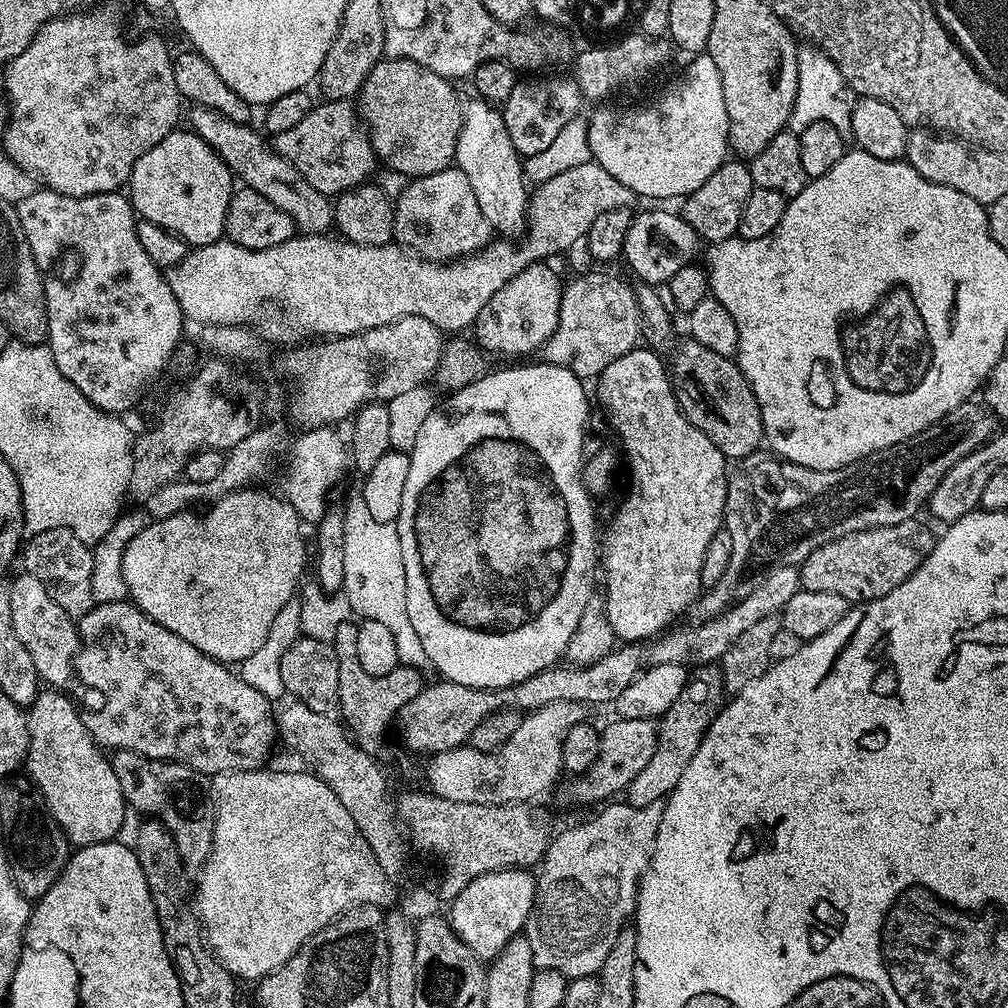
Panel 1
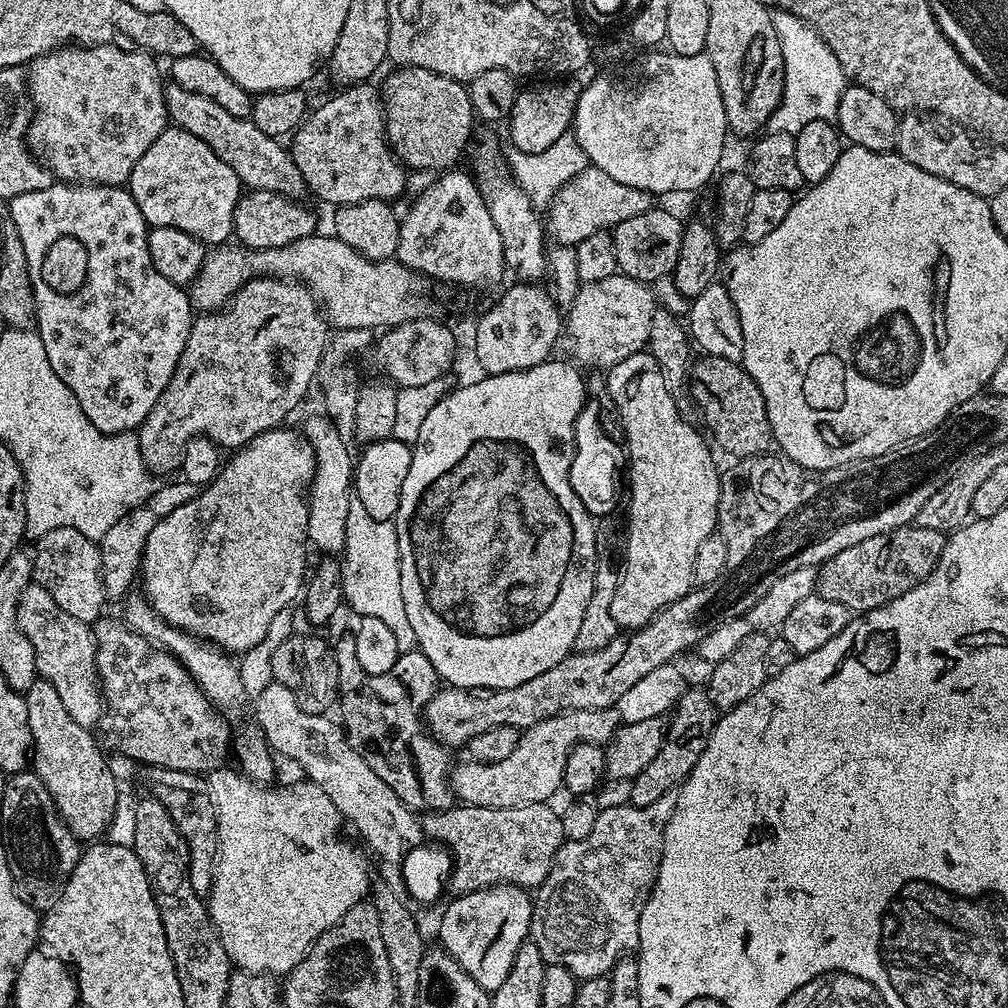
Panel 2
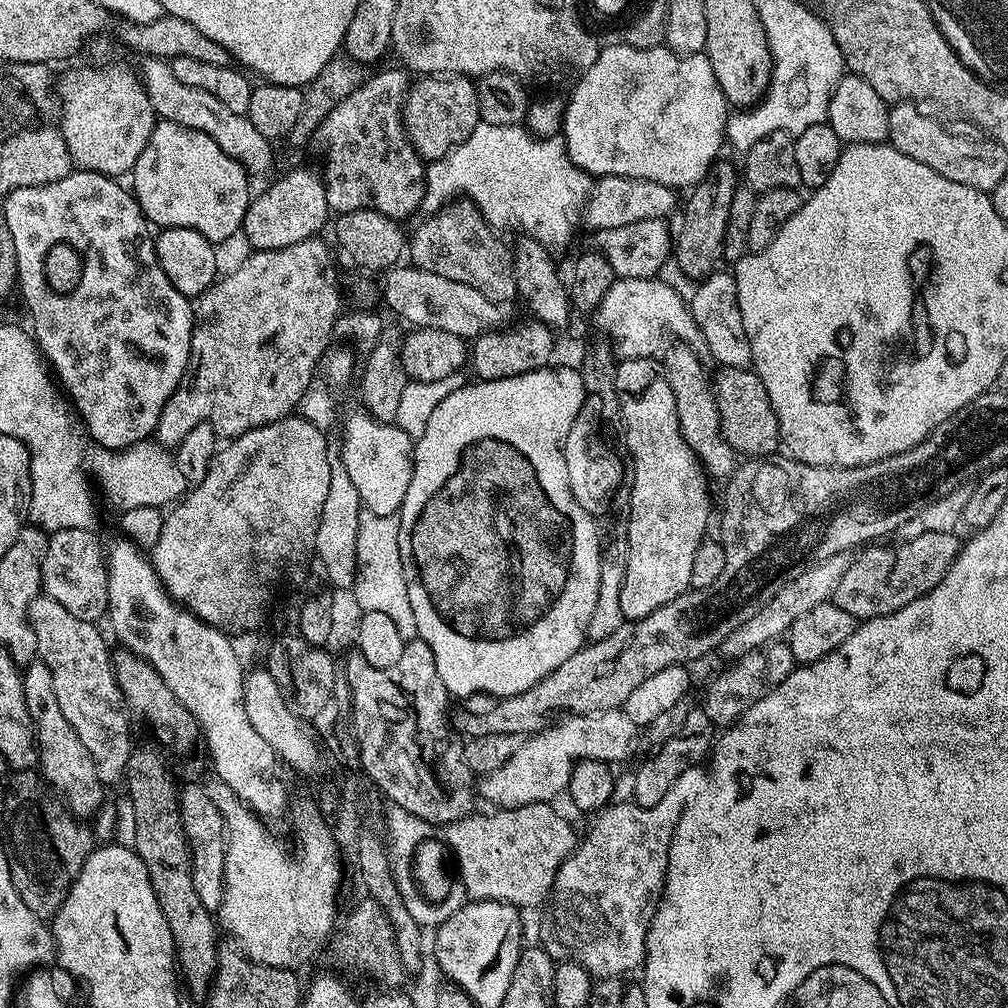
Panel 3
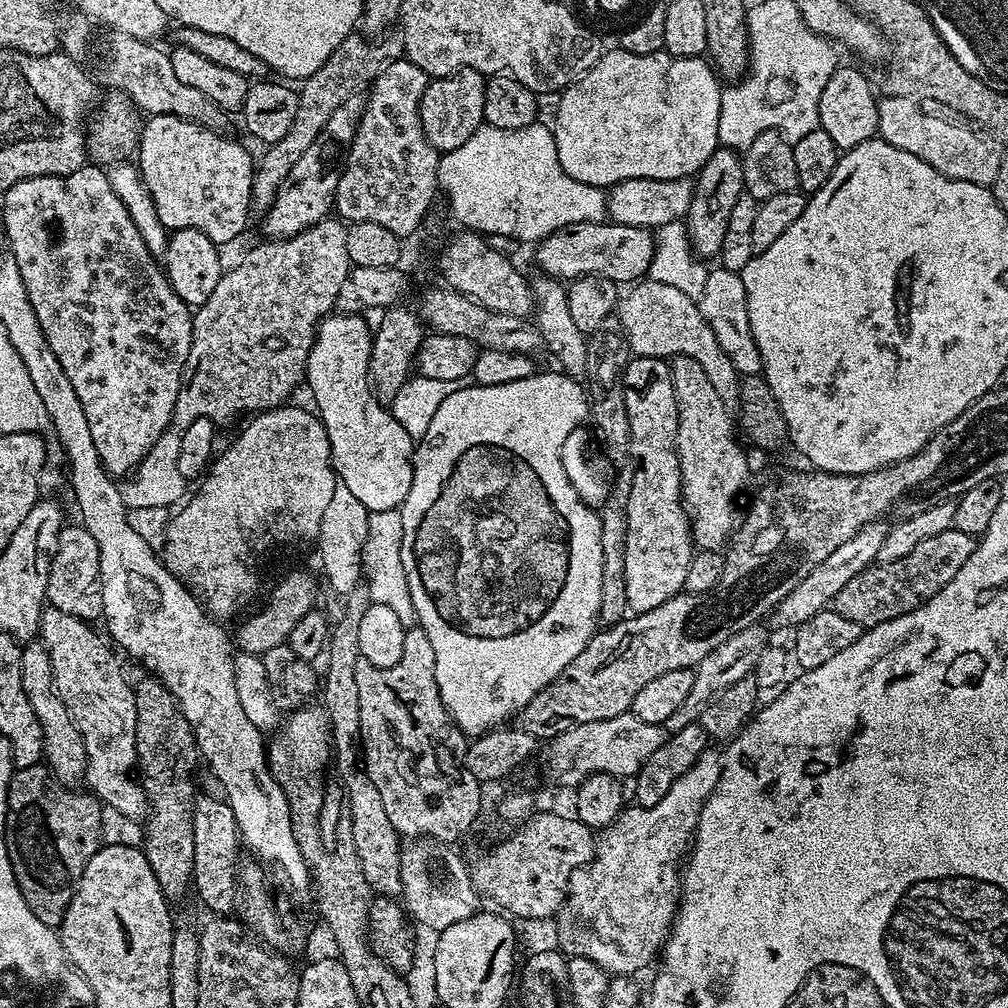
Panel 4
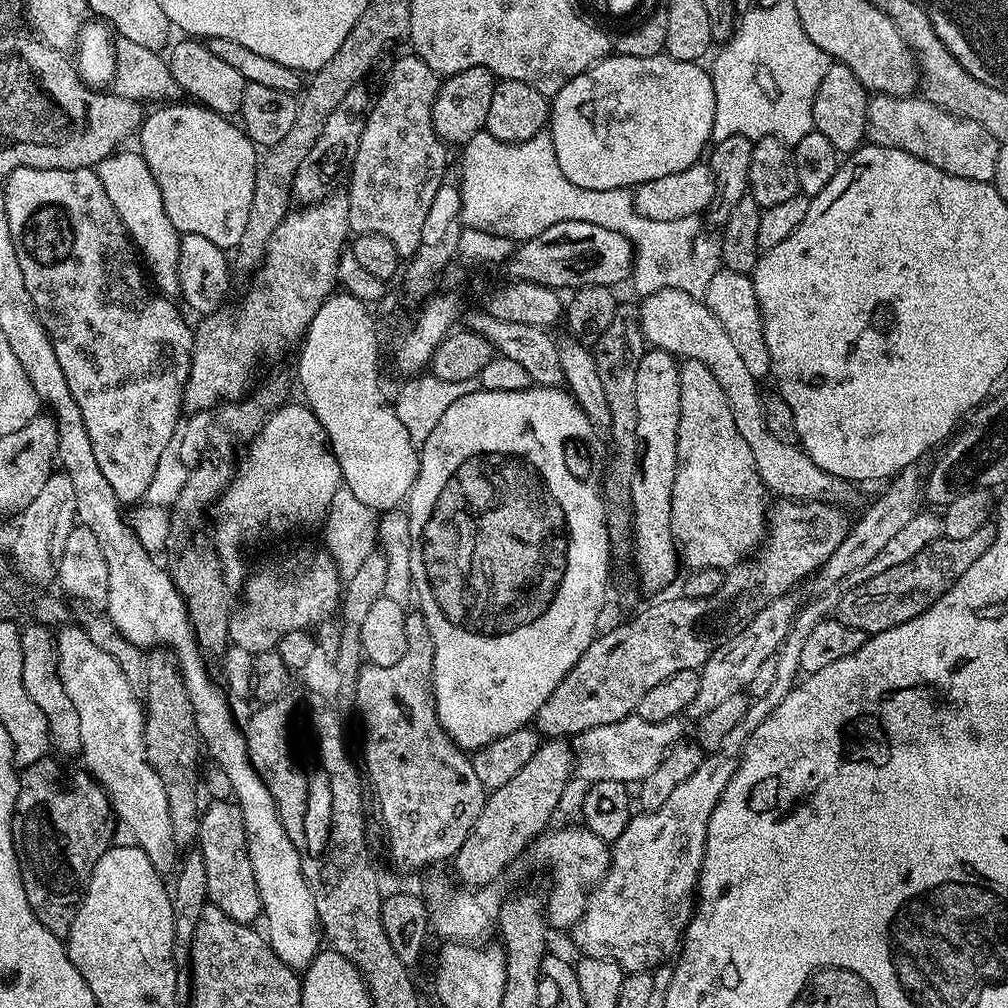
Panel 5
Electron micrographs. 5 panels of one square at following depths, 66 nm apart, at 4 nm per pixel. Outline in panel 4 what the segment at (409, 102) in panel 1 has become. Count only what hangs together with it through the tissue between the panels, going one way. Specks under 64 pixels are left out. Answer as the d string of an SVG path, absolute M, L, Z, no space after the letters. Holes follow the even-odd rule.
M473 68L460 69L454 78L429 79L428 89L422 94L420 103L420 121L426 138L437 152L458 150L458 146L462 146L462 142L466 142L466 138L484 123L487 85L484 73Z

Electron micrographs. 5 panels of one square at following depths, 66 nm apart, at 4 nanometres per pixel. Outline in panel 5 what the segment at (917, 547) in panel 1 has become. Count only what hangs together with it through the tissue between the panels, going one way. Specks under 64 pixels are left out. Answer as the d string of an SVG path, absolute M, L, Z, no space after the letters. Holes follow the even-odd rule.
M989 522L978 530L978 534L970 534L970 538L957 540L936 540L922 554L914 554L910 562L902 562L902 566L894 566L886 570L886 574L878 574L878 578L870 578L870 582L862 582L856 588L847 589L841 595L834 616L846 626L854 626L854 630L862 630L865 634L890 630L894 626L902 626L902 622L910 622L910 618L918 618L942 594L946 594L990 550L996 537L996 525Z

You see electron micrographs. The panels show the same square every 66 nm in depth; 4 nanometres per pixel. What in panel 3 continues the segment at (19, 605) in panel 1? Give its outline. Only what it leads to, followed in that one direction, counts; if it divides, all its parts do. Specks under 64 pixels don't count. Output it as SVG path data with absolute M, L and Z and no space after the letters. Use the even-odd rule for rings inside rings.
M43 594L36 596L30 602L28 621L34 630L36 639L36 654L39 660L46 666L50 666L50 674L54 674L54 694L58 694L58 706L70 726L74 726L74 734L82 738L82 746L90 750L94 758L94 766L98 770L98 778L101 784L111 786L125 779L128 759L134 747L134 741L128 737L129 713L126 711L124 696L120 693L120 687L116 681L114 656L108 653L108 644L104 636L99 632L97 625L90 620L74 618L70 610L58 606L54 598Z

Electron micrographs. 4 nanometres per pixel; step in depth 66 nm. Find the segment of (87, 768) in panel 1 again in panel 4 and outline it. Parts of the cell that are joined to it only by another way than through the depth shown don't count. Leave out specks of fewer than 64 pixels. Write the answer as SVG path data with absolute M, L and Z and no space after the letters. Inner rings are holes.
M28 642L23 645L20 657L22 658L22 690L26 690L26 698L30 700L30 705L34 706L34 714L38 714L38 722L41 723L42 730L44 731L43 763L47 765L52 775L60 783L69 786L75 785L75 780L78 780L78 782L84 780L84 771L88 768L88 755L86 754L86 746L82 742L82 734L78 730L70 710L66 710L62 698L56 693L50 654L44 649L43 643Z

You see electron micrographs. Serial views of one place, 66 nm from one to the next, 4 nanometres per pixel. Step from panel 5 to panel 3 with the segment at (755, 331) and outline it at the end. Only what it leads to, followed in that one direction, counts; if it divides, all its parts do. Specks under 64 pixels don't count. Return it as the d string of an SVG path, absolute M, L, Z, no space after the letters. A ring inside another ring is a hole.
M717 270L705 280L699 281L696 293L690 302L692 317L706 338L708 356L717 360L717 365L726 368L752 368L750 338L746 338L746 326L742 326L742 310L738 306L738 286L731 271Z

